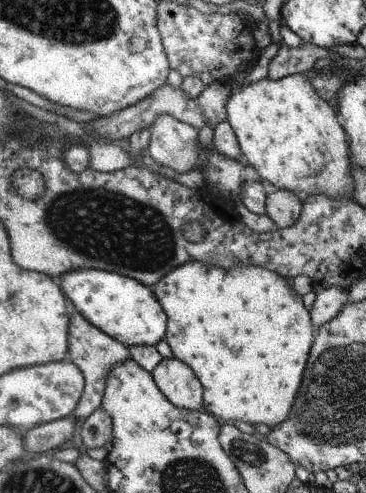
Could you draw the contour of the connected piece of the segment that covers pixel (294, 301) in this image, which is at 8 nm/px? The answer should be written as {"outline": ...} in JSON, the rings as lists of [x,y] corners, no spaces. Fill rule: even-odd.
{"outline":[[[189,260],[172,269],[151,288],[168,315],[164,339],[174,357],[187,364],[202,383],[207,412],[221,423],[245,421],[253,425],[263,423],[270,428],[289,415],[301,387],[315,334],[310,311],[305,308],[302,296],[293,289],[290,279],[251,264],[222,268]]]}

